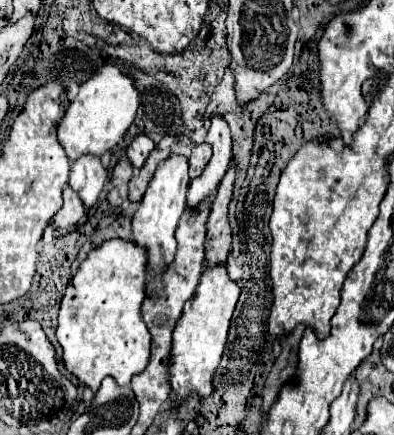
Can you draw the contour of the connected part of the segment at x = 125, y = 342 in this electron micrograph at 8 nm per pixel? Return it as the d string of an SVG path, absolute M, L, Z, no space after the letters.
M119 238L103 242L101 246L93 248L89 256L81 262L77 274L71 278L65 296L61 300L61 310L57 318L59 324L55 334L57 334L57 342L63 348L63 364L81 384L85 384L93 392L99 390L101 380L105 376L111 376L117 382L117 386L127 386L131 378L143 372L149 362L151 336L139 314L139 306L145 298L145 280L147 280L145 256L147 256L145 250L139 248L135 242L119 240Z

